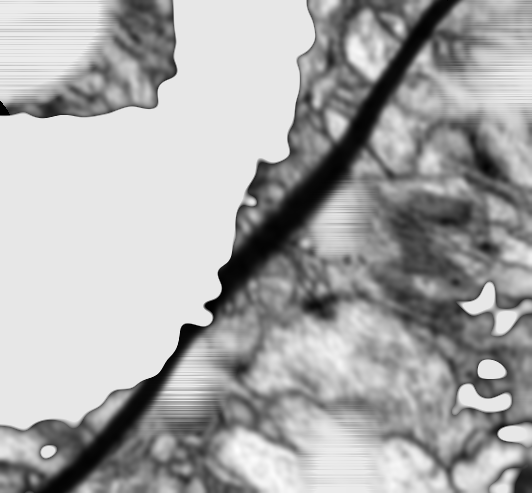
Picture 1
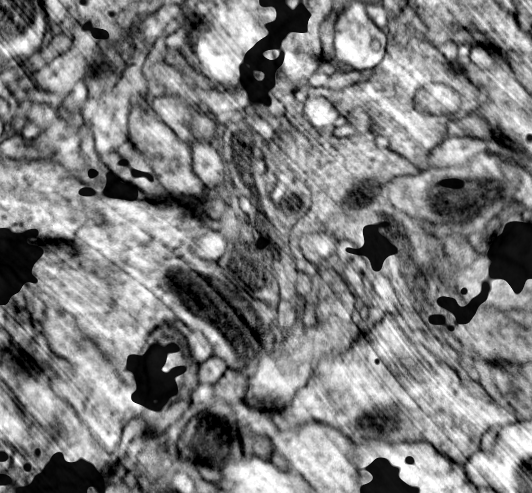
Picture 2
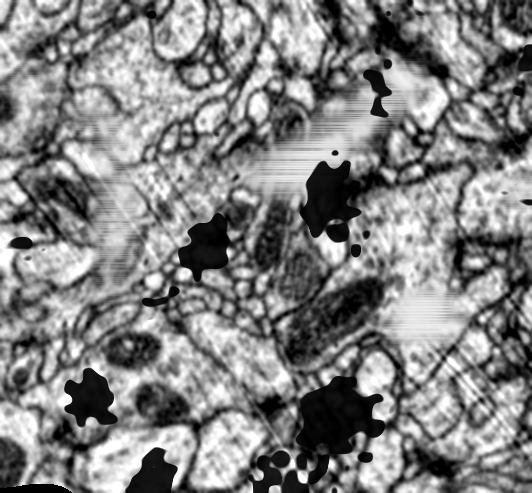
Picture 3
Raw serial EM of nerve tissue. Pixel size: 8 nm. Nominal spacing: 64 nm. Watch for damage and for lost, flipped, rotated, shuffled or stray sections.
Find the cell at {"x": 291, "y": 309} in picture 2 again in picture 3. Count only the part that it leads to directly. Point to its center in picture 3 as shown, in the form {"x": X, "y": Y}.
{"x": 255, "y": 305}

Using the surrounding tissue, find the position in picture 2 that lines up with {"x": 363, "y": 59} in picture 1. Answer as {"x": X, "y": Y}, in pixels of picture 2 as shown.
{"x": 351, "y": 53}

